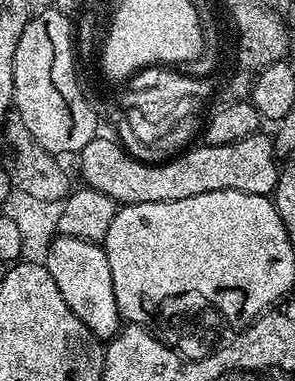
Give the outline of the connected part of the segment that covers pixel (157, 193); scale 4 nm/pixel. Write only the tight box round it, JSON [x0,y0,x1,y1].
[80,132,279,205]

